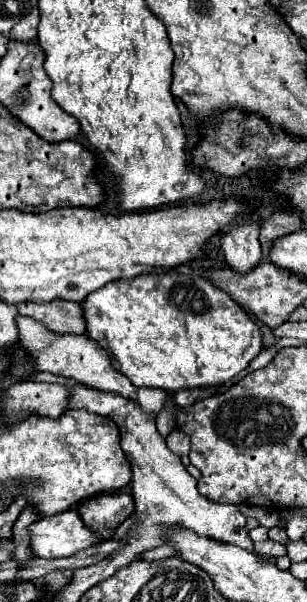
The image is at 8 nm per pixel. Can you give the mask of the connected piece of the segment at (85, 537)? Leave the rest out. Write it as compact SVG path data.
M65 510L45 516L29 526L31 550L39 558L65 558L83 548L101 542L101 536L89 530L77 510Z

